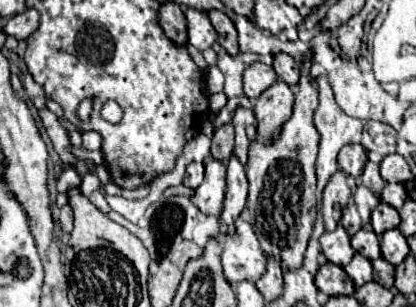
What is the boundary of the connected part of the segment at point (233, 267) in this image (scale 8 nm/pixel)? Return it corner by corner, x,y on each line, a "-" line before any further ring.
238,219
236,233
222,237
222,247
224,277
230,285
236,285
240,281
256,283
256,279
264,275
266,255
262,253
250,223

